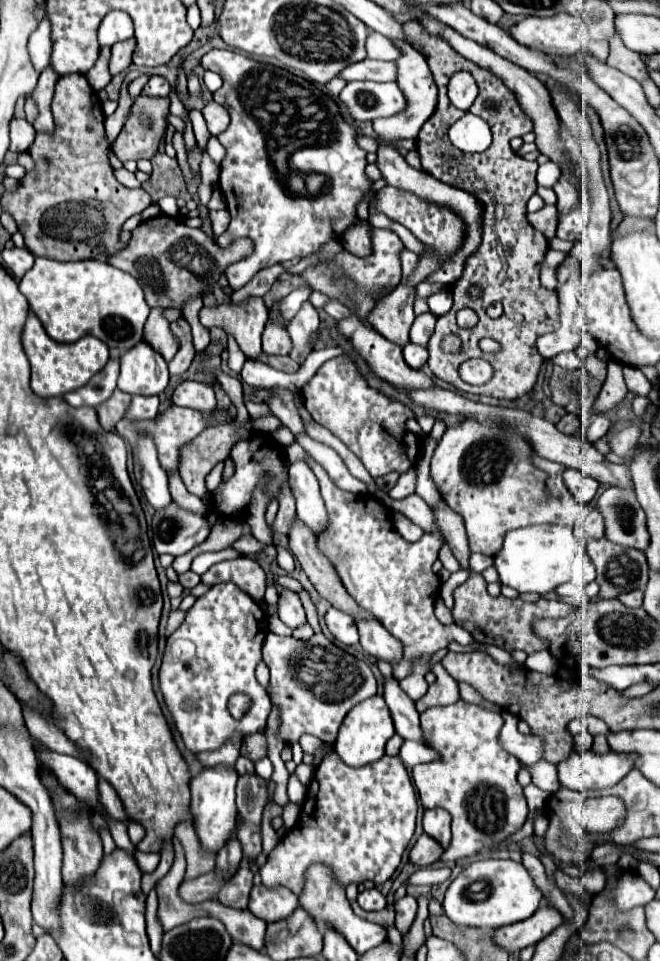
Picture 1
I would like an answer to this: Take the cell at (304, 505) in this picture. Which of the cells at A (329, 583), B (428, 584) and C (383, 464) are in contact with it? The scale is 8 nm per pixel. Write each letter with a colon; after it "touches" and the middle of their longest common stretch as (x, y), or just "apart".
A: touches (306, 526)
B: touches (319, 492)
C: apart

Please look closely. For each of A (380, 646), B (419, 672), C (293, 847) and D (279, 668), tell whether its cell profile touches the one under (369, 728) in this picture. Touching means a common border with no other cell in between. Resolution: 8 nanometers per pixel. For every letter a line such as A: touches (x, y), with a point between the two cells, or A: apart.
A: apart
B: apart
C: touches (351, 766)
D: touches (348, 712)

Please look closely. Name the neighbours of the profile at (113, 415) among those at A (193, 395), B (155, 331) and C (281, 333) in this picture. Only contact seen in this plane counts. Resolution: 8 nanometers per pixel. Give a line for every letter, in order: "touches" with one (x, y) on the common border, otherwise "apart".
A: apart
B: apart
C: apart

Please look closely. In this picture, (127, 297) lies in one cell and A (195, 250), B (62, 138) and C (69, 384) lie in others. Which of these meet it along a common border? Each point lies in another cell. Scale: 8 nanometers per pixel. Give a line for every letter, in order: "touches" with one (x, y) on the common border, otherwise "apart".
A: touches (133, 277)
B: touches (69, 260)
C: touches (66, 342)

